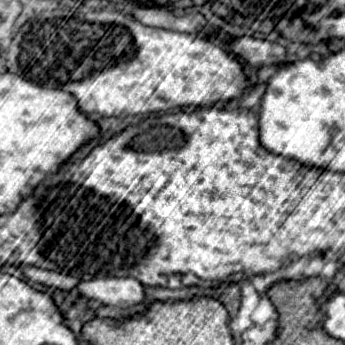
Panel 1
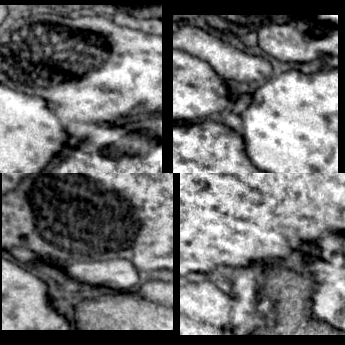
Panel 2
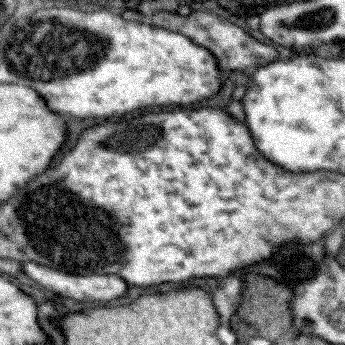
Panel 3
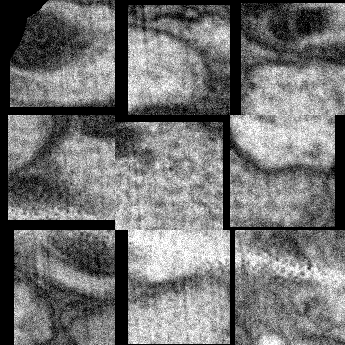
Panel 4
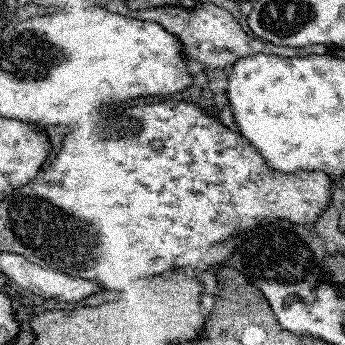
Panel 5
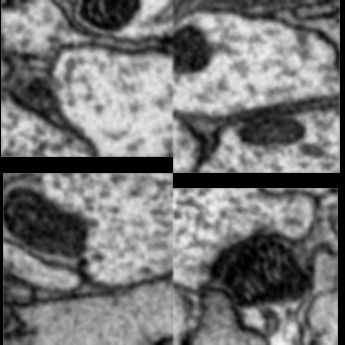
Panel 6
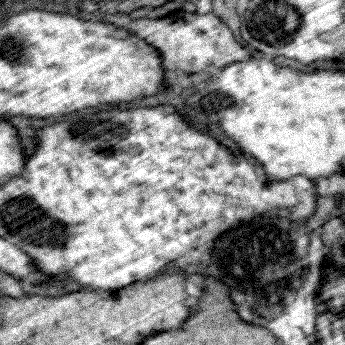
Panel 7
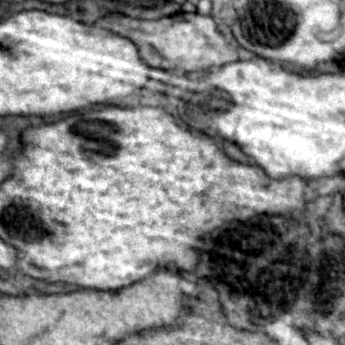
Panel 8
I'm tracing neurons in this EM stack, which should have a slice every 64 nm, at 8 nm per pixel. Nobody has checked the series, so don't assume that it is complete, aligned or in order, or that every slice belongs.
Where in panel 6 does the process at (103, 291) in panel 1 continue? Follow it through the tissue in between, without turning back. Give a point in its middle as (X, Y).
(15, 261)

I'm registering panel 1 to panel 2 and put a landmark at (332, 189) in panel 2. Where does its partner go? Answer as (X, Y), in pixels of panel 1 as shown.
(325, 200)

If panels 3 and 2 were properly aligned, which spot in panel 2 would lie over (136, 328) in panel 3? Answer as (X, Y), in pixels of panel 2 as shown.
(138, 312)

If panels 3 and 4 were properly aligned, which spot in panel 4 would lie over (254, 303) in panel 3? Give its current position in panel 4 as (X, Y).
(268, 302)

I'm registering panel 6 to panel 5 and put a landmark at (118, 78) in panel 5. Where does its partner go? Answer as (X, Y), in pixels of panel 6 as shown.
(287, 84)

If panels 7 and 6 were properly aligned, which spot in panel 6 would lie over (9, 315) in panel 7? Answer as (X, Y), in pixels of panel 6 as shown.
(11, 315)

